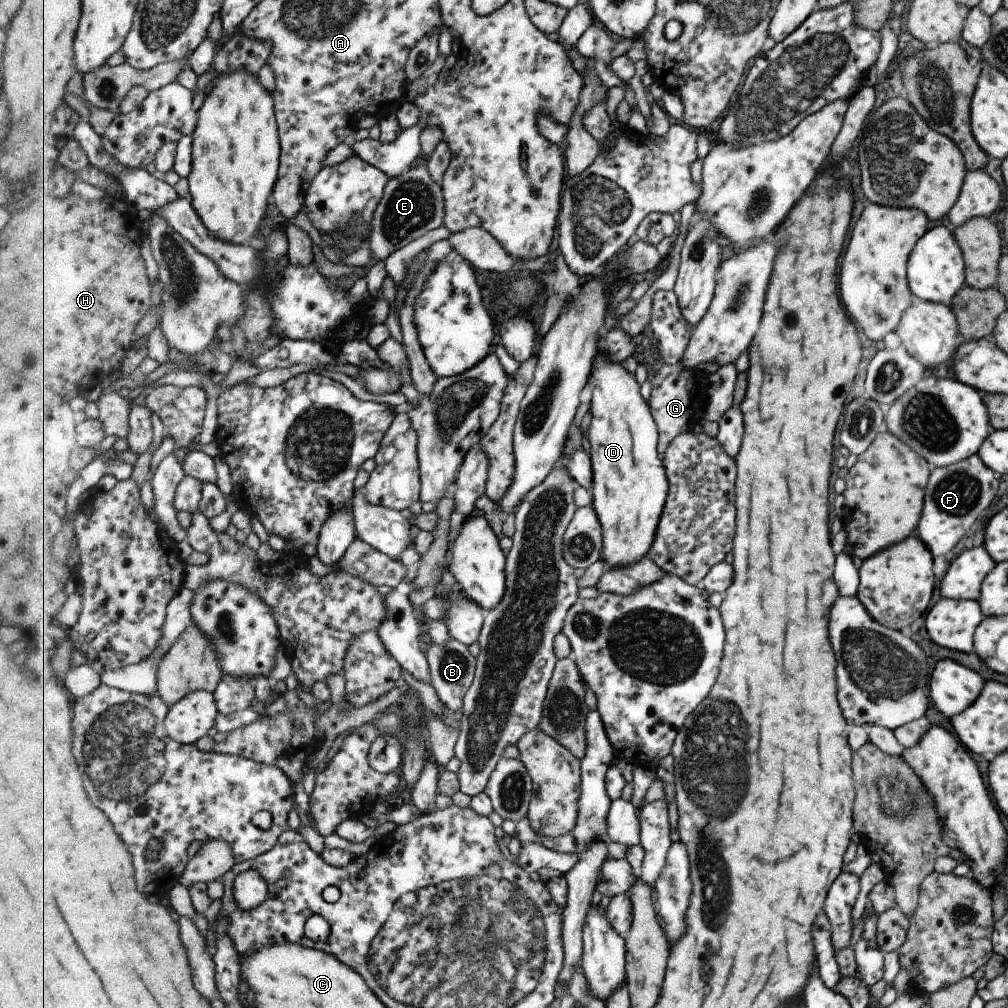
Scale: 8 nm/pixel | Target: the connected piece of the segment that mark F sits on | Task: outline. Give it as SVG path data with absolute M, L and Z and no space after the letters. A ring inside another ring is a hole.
M976 455L949 466L933 468L927 480L920 518L911 535L921 540L932 557L942 557L991 504L999 478L1001 476L989 470Z

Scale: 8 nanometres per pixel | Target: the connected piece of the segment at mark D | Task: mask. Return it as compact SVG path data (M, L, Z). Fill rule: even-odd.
M601 348L597 361L593 364L593 374L589 378L589 386L591 388L591 401L590 401L590 413L592 414L592 420L590 428L588 430L587 438L590 441L590 456L592 457L593 464L593 495L594 495L594 508L599 516L601 525L603 526L603 536L605 536L602 558L609 564L610 568L621 568L621 566L628 566L629 564L637 564L641 562L643 558L648 557L649 550L652 550L653 544L657 539L657 530L660 529L661 516L664 514L666 503L668 502L670 484L668 480L668 474L665 470L665 464L663 464L663 458L659 456L659 428L657 427L656 419L653 417L652 408L650 404L647 404L641 396L641 384L635 380L634 374L629 373L626 368L620 364L620 362L613 362L613 358L609 354L605 354L605 350Z

